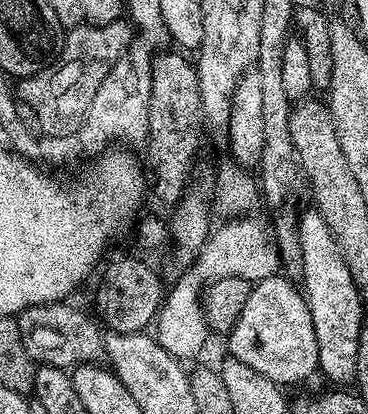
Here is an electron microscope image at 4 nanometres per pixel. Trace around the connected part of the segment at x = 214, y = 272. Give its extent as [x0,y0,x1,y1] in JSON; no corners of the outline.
[156,217,280,361]

